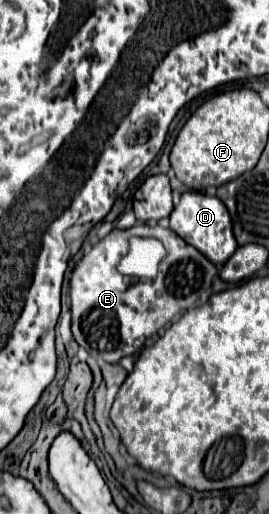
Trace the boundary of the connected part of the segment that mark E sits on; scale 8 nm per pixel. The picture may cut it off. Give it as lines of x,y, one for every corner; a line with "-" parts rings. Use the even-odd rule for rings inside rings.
137,223
131,229
113,229
101,239
75,267
71,277
71,313
73,313
73,337
89,351
89,355
107,363
119,363
121,357
133,355
143,349
145,341
163,329
177,313
189,309
201,291
211,287
217,267
197,249
187,245
171,229
159,225
-
131,237
155,237
163,241
167,257
159,265
155,279
143,281
137,277
123,277
117,265
127,253

